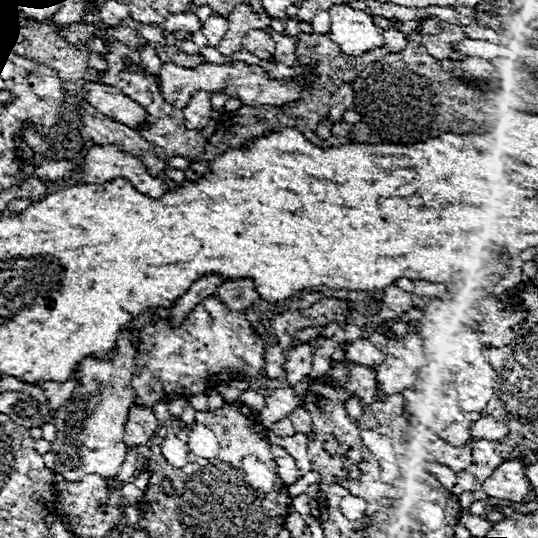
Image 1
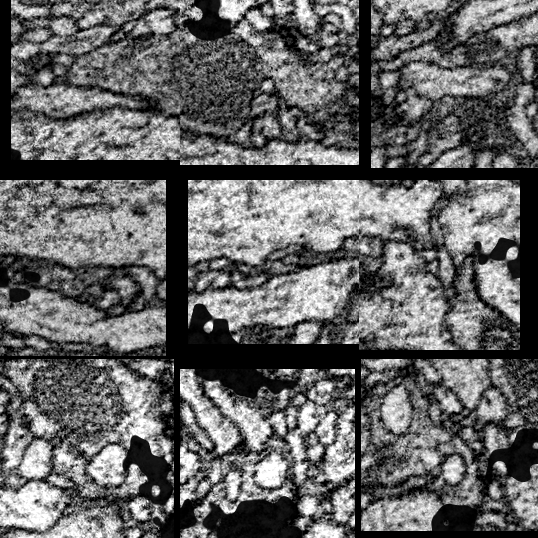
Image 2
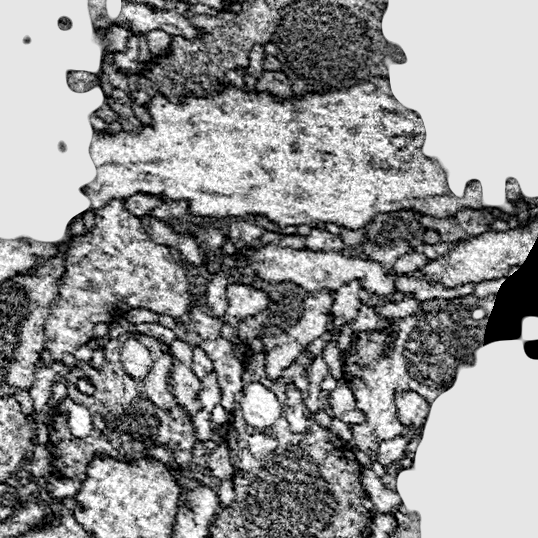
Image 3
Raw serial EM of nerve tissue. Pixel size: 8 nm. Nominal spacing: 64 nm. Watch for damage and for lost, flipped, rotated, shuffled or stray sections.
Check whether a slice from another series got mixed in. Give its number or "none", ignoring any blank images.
none

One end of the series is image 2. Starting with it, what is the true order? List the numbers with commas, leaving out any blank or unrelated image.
2, 3, 1

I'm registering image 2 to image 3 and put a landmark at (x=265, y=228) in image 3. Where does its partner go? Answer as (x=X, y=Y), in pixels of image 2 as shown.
(x=276, y=267)

